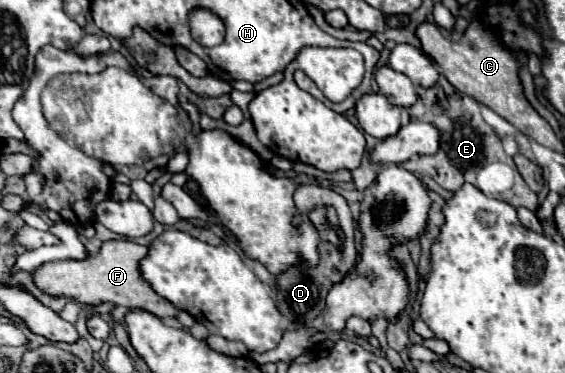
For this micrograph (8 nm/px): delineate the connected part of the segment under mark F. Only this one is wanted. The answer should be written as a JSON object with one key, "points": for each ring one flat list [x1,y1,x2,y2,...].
{"points":[[107,241,103,243,97,255,91,255,83,261,53,261,43,263,33,271,33,283,51,297,67,297,83,305,97,307,101,303,123,305,127,309,141,309,149,311,159,319,175,317,177,309,163,301,145,281,139,281,139,259,143,259,147,247,131,243,131,241]]}

